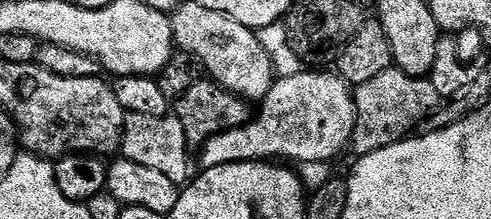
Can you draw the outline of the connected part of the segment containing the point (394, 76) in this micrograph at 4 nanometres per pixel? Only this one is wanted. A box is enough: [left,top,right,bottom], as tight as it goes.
[350,66,441,156]

